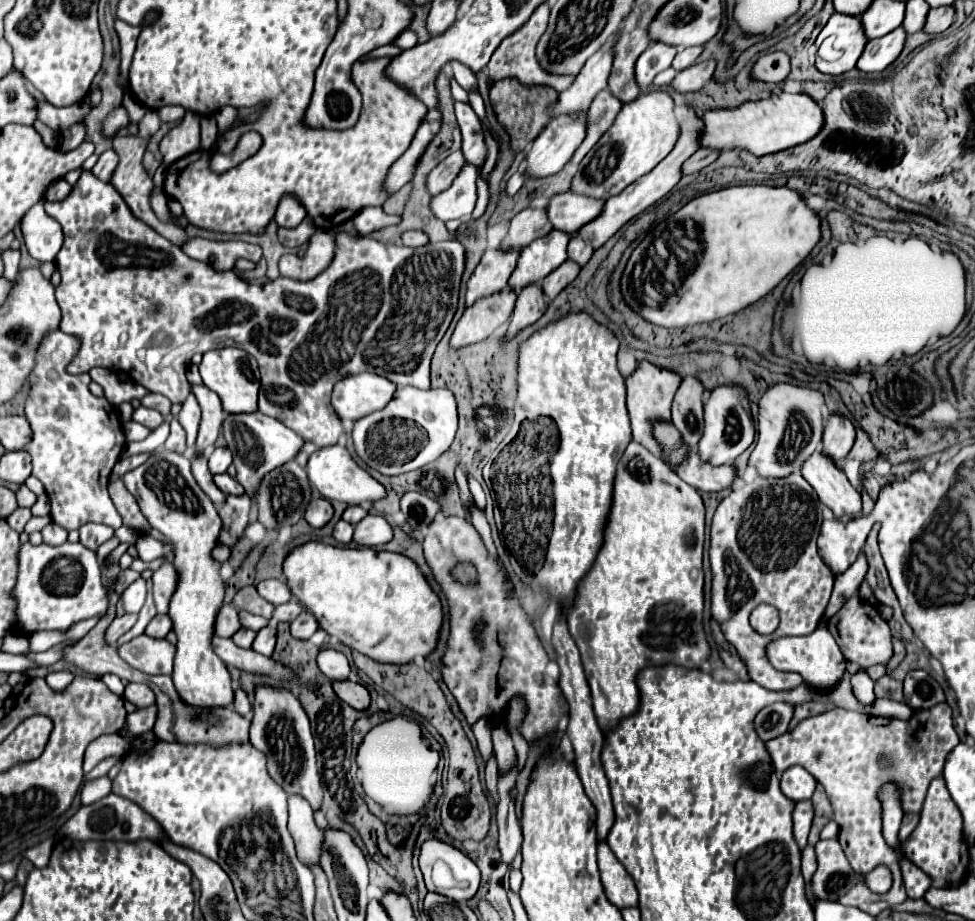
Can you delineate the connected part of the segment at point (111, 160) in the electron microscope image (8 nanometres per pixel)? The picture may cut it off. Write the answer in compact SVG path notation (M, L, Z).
M108 149L98 157L98 163L92 167L92 173L100 179L100 181L110 181L110 175L114 173L114 167L118 165L118 155Z

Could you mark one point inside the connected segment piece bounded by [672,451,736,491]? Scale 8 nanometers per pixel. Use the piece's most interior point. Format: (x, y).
(701, 475)

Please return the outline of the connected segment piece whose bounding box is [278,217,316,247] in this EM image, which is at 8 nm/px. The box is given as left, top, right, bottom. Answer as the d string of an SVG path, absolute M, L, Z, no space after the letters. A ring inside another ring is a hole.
M306 217L306 219L302 221L302 225L296 227L296 229L278 229L278 239L280 239L280 243L284 243L286 247L300 247L300 245L308 243L308 239L310 239L310 235L312 235L314 231L316 231L316 229L314 229L314 223L310 223L310 219Z

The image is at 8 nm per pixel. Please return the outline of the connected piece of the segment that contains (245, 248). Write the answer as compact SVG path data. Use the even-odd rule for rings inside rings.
M190 239L182 251L202 263L208 263L216 271L228 271L234 269L238 259L250 259L250 261L260 261L262 249L260 247L249 247L247 242L240 240L226 241L208 241L208 239Z

